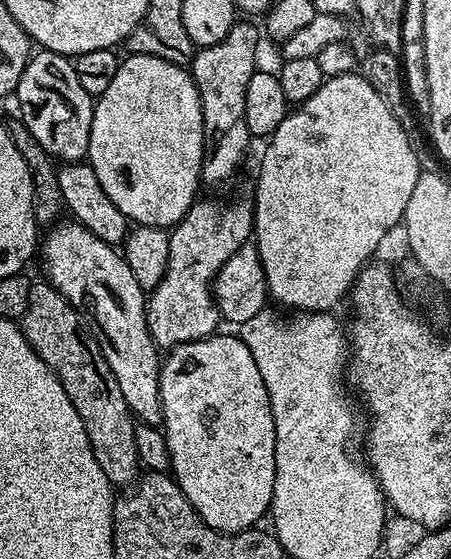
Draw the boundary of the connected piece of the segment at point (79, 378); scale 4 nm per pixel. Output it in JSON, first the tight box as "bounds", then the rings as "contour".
{"bounds":[18,280,142,488],"contour":[[[36,280],[30,288],[30,304],[18,325],[24,332],[24,339],[58,376],[62,388],[66,388],[70,404],[74,404],[78,416],[82,416],[94,460],[98,460],[109,482],[116,488],[133,485],[142,470],[136,451],[137,425],[126,400],[122,400],[122,388],[118,388],[118,380],[114,380],[114,372],[110,372],[110,364],[106,364],[106,356],[98,348],[81,311],[73,308],[66,296],[47,280]]]}

